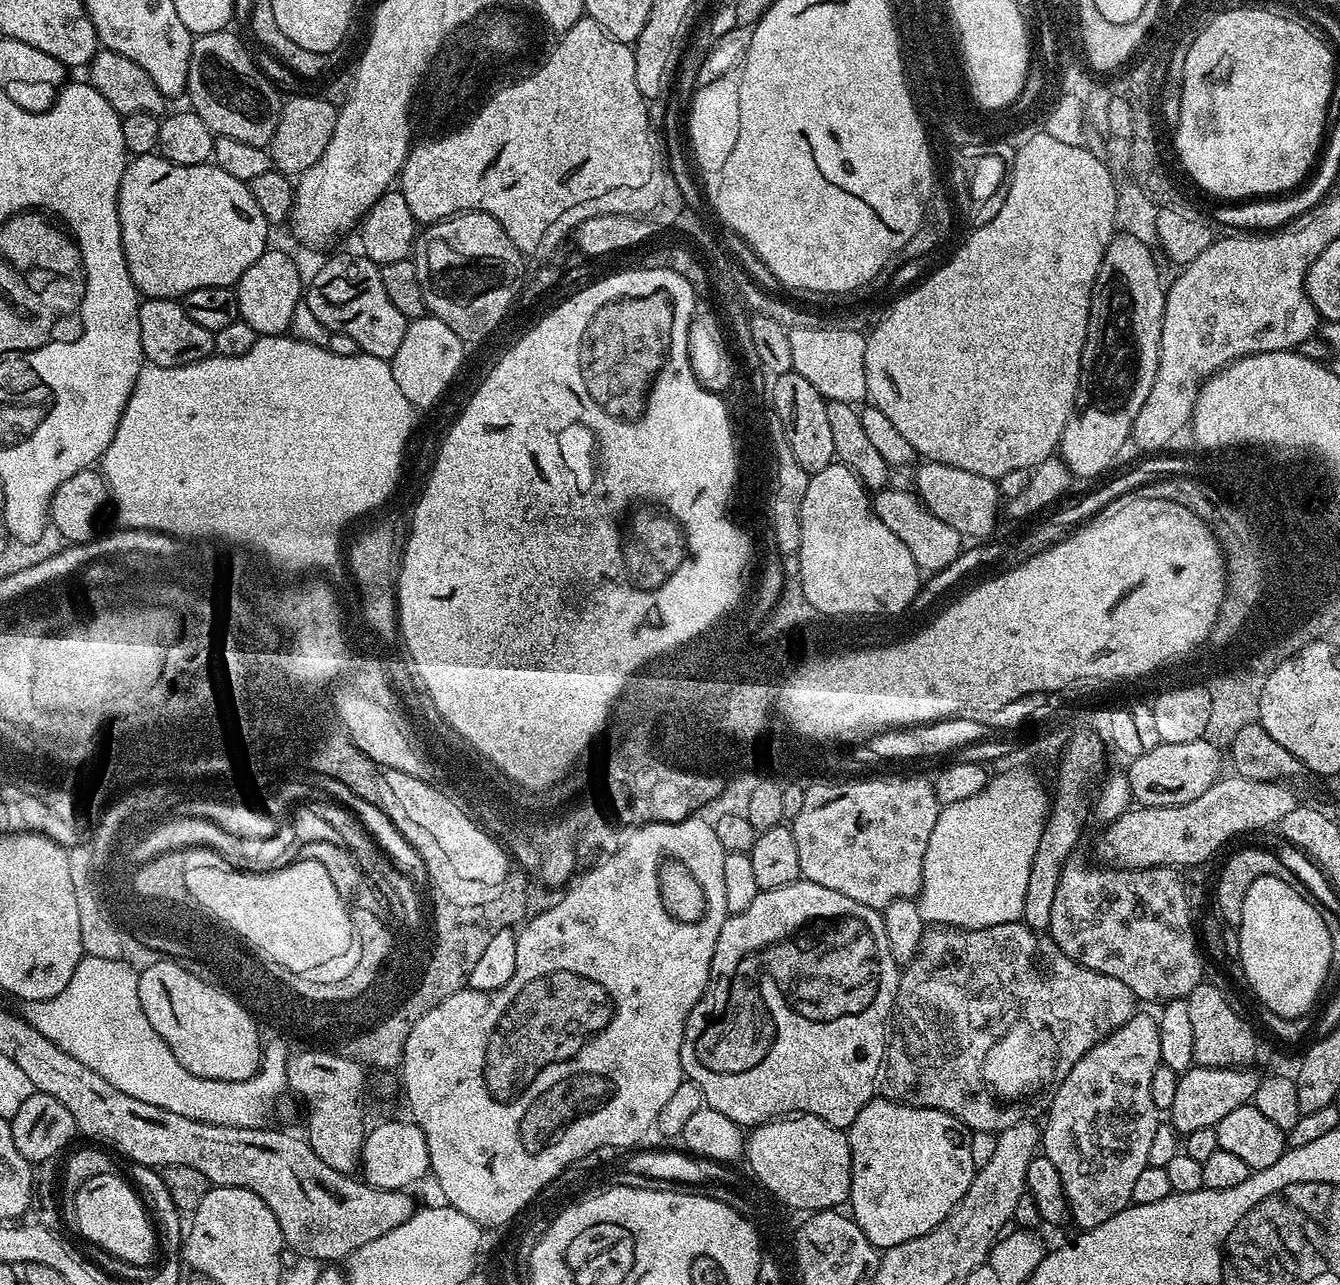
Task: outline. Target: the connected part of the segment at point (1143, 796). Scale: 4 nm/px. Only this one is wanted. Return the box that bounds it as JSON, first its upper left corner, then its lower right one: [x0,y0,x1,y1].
[1126,739,1221,807]

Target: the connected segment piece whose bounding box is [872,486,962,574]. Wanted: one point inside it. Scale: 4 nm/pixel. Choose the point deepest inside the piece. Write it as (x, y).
(933, 545)

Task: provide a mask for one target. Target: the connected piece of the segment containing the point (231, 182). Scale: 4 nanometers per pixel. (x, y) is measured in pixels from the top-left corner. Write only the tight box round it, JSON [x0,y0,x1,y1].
[116,154,270,300]

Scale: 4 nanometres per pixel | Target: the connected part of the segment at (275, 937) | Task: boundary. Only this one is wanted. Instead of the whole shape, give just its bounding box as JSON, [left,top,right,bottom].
[191,858,354,972]

